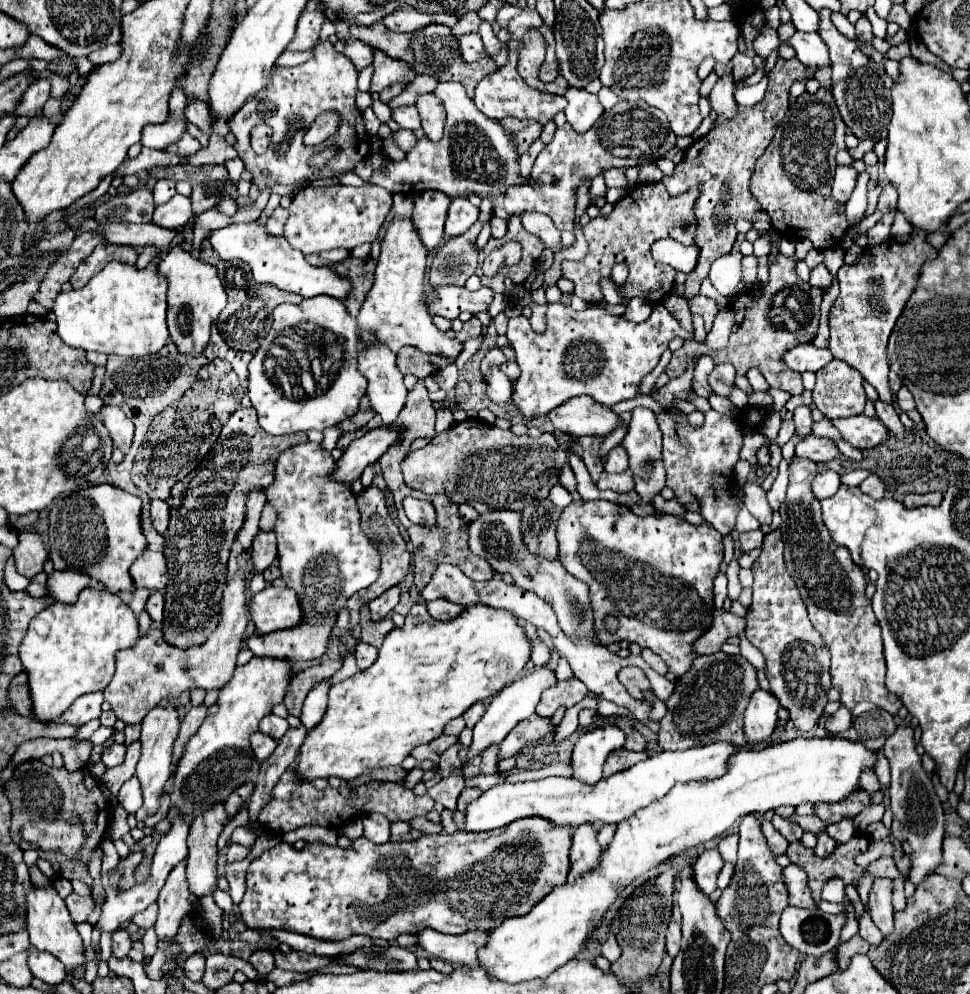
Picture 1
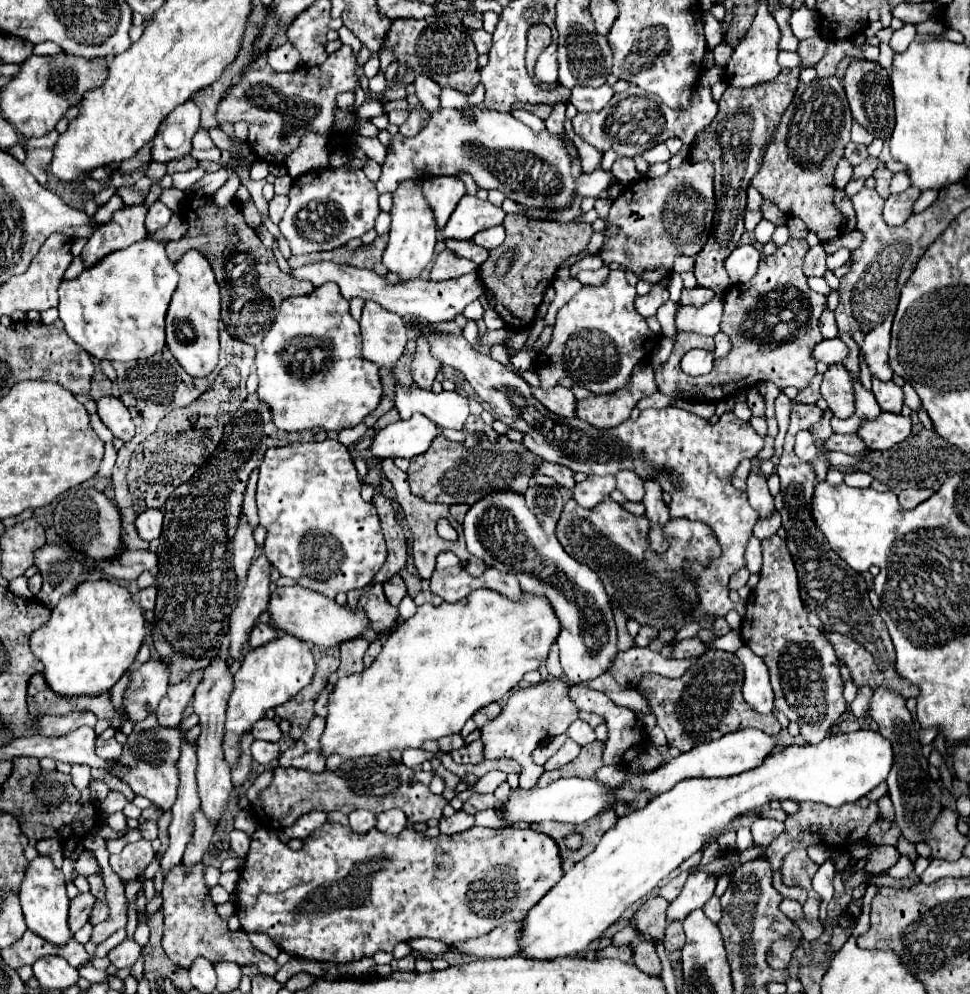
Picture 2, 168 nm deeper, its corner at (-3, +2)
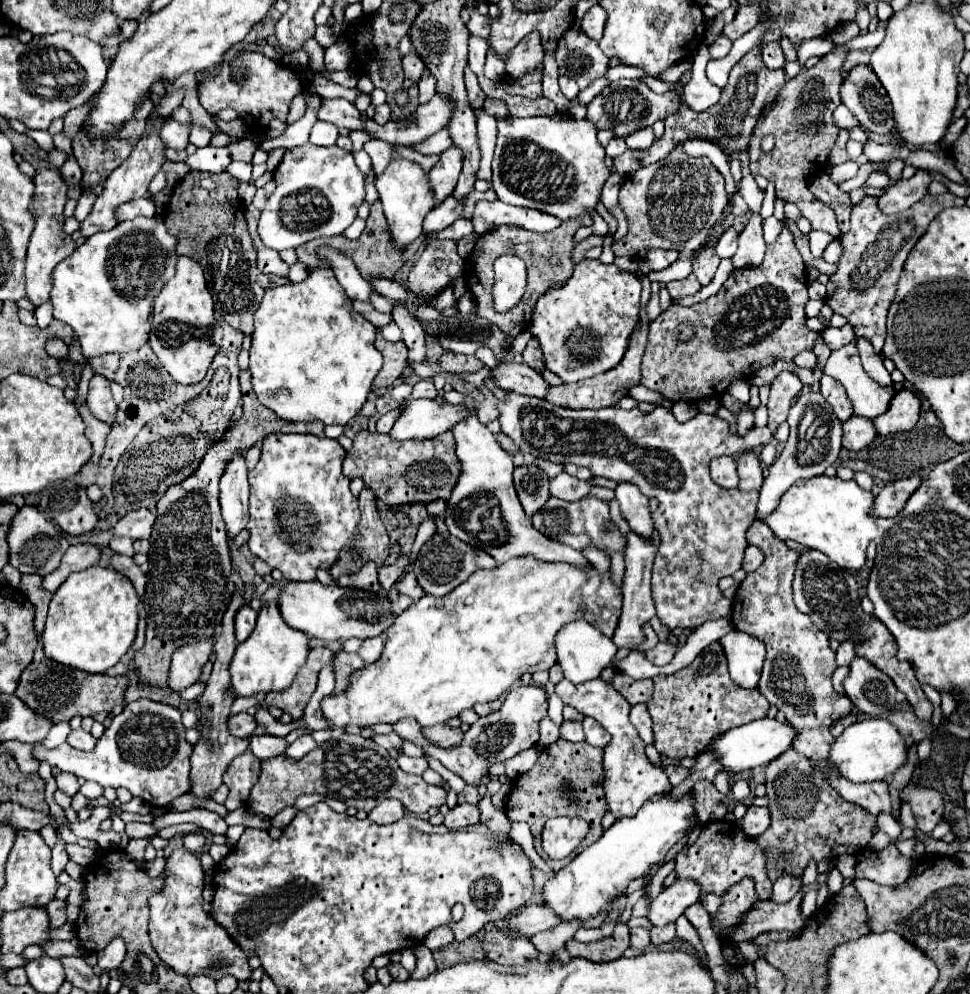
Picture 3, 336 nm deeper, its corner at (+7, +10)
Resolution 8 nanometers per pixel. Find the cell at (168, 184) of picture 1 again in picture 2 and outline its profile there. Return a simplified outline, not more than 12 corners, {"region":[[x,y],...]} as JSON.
{"region":[[201,167],[175,173],[173,187],[187,191],[205,175]]}

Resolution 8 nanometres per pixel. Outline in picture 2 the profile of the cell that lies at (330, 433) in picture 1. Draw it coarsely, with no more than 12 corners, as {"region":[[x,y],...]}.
{"region":[[363,423],[339,431],[337,441],[341,445],[357,443],[365,435]]}

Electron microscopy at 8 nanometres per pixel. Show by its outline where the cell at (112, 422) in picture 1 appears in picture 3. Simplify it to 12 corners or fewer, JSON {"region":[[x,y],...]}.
{"region":[[93,375],[87,405],[91,413],[113,423],[117,405],[109,379]]}

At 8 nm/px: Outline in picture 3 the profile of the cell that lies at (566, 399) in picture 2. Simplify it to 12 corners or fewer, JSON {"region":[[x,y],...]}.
{"region":[[511,357],[489,369],[499,389],[543,399],[549,383]]}

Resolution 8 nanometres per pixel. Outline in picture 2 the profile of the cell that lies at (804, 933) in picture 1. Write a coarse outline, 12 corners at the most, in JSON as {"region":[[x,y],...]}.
{"region":[[783,899],[779,907],[789,919],[807,919],[797,901]]}

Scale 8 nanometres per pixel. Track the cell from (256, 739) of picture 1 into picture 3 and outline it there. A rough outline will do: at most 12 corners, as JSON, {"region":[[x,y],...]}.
{"region":[[251,737],[249,749],[261,759],[285,755],[287,741]]}

